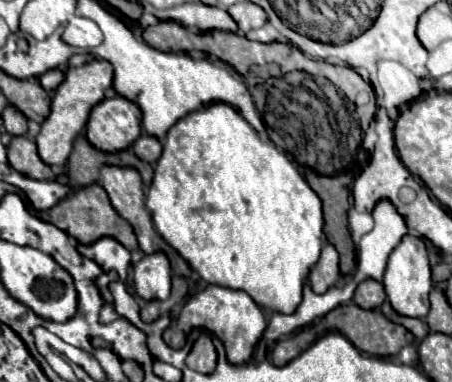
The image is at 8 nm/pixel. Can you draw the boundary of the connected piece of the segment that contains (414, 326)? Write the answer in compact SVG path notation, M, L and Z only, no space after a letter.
M385 302L385 304L381 306L381 312L383 312L391 322L405 326L405 328L407 328L407 330L417 338L417 340L423 340L423 338L429 334L429 326L427 326L427 322L425 322L425 320L403 316L403 314L395 312L395 310L391 308L391 304L389 304L389 302Z

